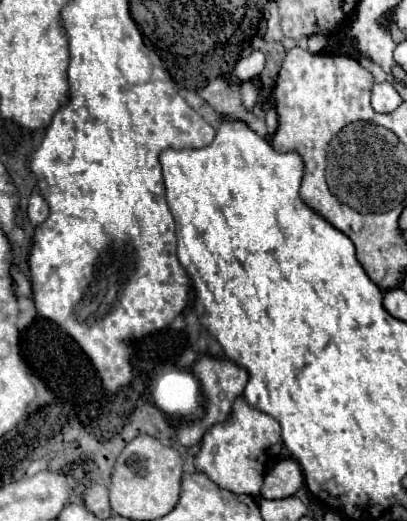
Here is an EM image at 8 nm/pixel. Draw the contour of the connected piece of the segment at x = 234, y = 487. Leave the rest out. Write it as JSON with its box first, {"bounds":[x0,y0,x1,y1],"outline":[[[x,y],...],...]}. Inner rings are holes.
{"bounds":[194,397,282,497],"outline":[[[238,397],[226,421],[216,423],[206,431],[200,445],[200,453],[194,459],[194,465],[198,471],[206,473],[218,487],[228,489],[232,493],[256,497],[260,495],[262,479],[270,469],[270,465],[276,463],[280,449],[282,449],[280,423],[274,417],[258,409],[252,409],[244,397]]]}

